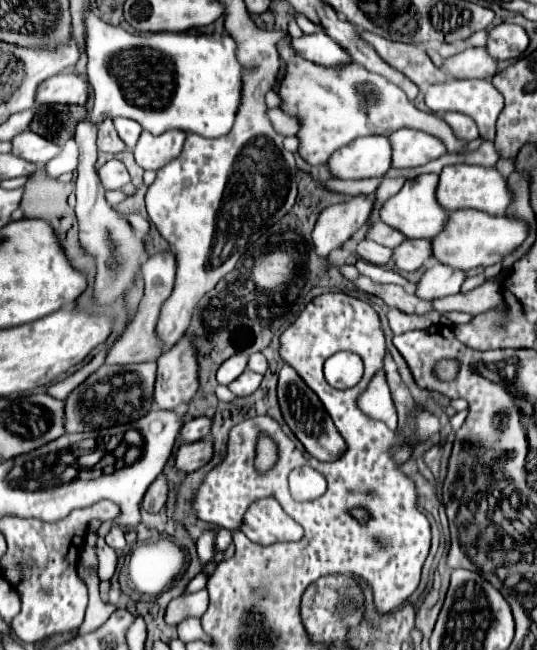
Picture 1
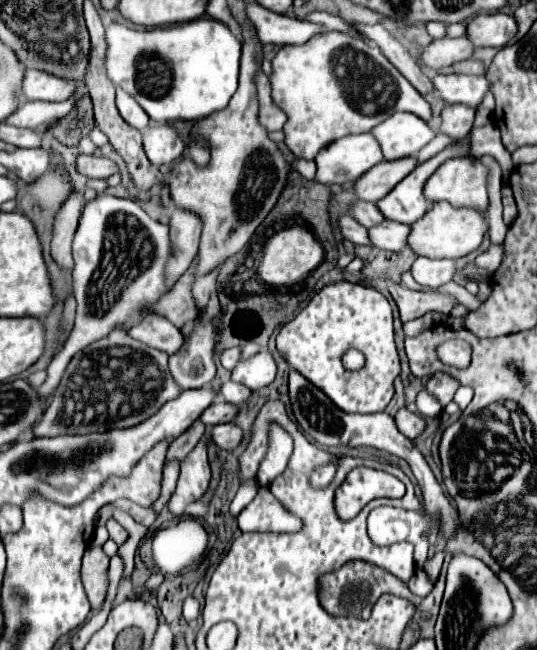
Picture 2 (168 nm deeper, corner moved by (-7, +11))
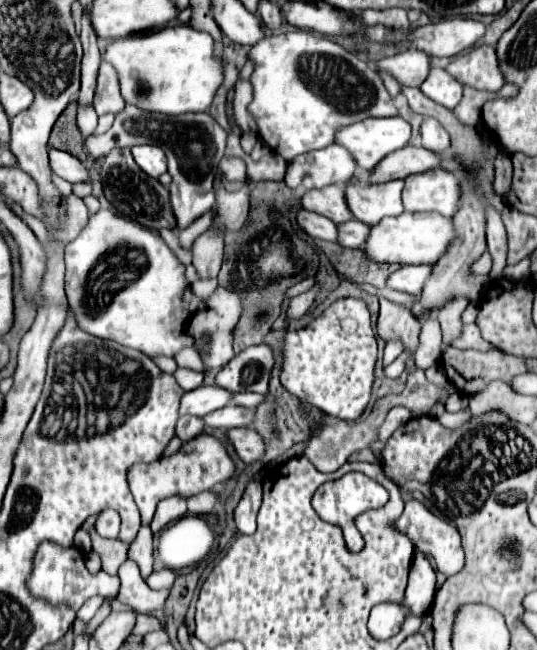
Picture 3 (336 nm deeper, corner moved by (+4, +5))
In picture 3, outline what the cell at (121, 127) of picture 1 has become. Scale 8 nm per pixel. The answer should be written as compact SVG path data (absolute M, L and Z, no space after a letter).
M103 62L99 68L93 106L99 116L103 116L103 114L117 116L125 108L125 100L121 98L119 86L117 86L117 74L113 74L113 68L107 62Z

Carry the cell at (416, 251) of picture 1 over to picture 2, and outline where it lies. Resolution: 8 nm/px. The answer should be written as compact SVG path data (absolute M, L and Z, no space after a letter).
M384 220L384 224L378 224L376 228L368 230L370 242L376 248L390 250L390 252L404 250L408 234L410 234L410 226L404 226L400 222L392 222L392 220Z

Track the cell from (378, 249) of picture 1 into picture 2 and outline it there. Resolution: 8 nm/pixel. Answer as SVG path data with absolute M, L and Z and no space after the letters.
M348 214L340 216L338 218L338 226L340 226L340 232L342 232L342 236L346 240L350 240L354 244L370 244L368 230L362 224L358 224L352 216L348 216Z

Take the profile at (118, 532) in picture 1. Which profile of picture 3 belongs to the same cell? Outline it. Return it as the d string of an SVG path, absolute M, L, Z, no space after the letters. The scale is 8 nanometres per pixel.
M105 510L99 514L95 530L103 538L117 538L119 534L119 514L115 510Z

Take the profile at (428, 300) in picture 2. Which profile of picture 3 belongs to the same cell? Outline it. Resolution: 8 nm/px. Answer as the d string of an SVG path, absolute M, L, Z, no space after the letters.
M379 298L381 310L377 320L377 332L383 340L401 338L405 342L405 350L415 350L419 344L419 320L411 312L411 308L399 306L387 298Z

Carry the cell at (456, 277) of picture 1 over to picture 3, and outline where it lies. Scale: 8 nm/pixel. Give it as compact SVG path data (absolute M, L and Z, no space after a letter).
M401 266L387 280L387 286L409 294L421 294L429 276L431 276L431 266Z

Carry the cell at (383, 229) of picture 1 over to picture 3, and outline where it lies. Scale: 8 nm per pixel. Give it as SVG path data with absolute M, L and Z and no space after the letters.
M327 186L325 190L307 190L301 198L305 210L327 216L335 224L343 224L355 220L347 202L345 202L345 186Z

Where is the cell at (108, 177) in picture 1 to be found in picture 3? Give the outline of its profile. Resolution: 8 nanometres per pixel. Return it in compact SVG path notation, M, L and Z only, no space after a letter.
M51 148L49 150L49 164L51 164L51 170L65 178L67 182L89 182L91 176L87 172L87 168L83 166L83 162L75 156L71 156L69 152L63 152L63 150L55 150Z

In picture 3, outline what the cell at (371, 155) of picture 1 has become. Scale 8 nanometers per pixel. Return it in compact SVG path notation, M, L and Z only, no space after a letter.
M333 144L325 150L311 150L289 162L285 184L289 188L325 188L331 184L347 184L355 174L357 162L339 144Z

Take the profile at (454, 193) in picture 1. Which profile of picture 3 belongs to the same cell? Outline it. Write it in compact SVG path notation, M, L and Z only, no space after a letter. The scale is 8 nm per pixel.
M431 168L405 178L403 206L407 212L439 212L447 218L459 208L461 178L449 170Z

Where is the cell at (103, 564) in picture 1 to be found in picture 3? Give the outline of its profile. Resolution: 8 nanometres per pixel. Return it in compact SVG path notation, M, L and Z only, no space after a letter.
M43 542L37 550L37 558L33 562L33 574L29 578L29 590L33 596L49 600L53 606L67 604L75 612L93 596L117 596L119 590L119 578L109 576L107 572L91 574L85 565L85 557L75 546L73 548L61 548L53 546L49 542Z

